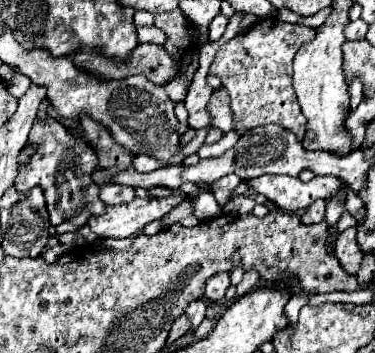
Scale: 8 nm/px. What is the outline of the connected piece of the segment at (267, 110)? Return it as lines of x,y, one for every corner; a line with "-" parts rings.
267,16
233,36
223,44
209,68
209,76
217,76
223,88
231,96
231,110
239,116
241,128
257,128
267,124
279,124
291,130
303,142
307,132
307,120
299,108
297,94
291,86
291,62
297,50
315,38
315,28
301,24
287,24
277,16

